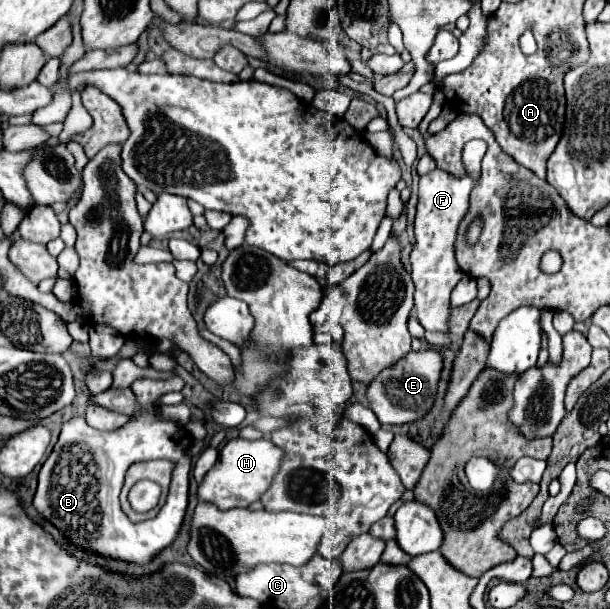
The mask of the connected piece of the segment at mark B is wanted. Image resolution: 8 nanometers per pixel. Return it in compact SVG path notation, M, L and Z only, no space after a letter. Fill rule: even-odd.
M140 414L140 418L130 420L114 432L92 430L82 416L70 418L62 424L60 438L40 468L34 508L42 518L54 524L70 544L82 548L84 552L132 564L152 562L164 548L176 542L184 522L190 472L190 458L186 456L186 450L190 442L192 436L188 430L176 426L174 422L160 422L160 418L152 418L152 414ZM154 458L168 458L176 462L168 502L160 508L156 518L132 524L122 512L118 500L124 474L130 464ZM96 484L98 488L92 496L92 486Z

